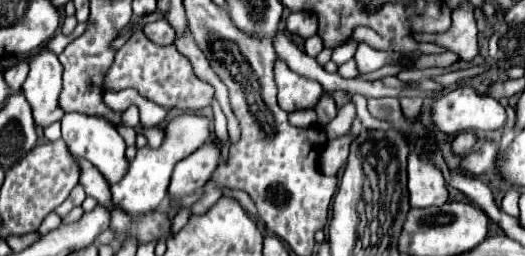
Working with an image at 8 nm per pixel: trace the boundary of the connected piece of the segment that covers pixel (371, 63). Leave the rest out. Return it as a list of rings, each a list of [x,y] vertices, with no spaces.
[[[359,42],[359,48],[355,52],[355,60],[357,60],[357,66],[359,66],[361,74],[373,72],[373,70],[385,66],[389,56],[391,56],[391,52],[377,52],[367,42]]]

